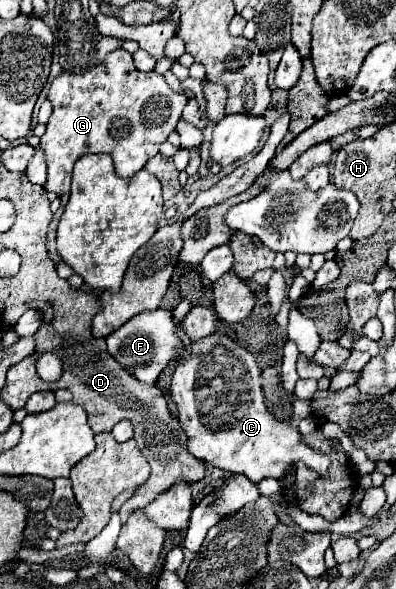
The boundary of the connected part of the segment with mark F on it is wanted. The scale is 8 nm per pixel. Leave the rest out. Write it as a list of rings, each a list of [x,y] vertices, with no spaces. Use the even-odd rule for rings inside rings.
[[[165,308],[141,312],[127,320],[117,332],[113,332],[107,338],[107,350],[109,354],[127,370],[133,378],[141,380],[143,384],[155,384],[159,374],[181,356],[183,342],[177,330],[177,324],[173,320],[173,312]]]

